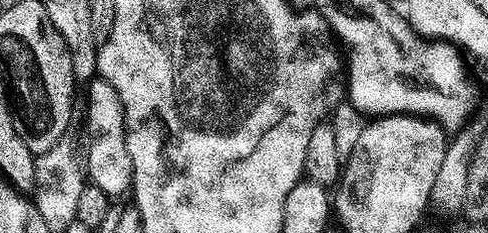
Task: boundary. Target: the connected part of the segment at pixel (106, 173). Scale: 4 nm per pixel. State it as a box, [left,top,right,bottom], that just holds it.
[84,77,134,197]

